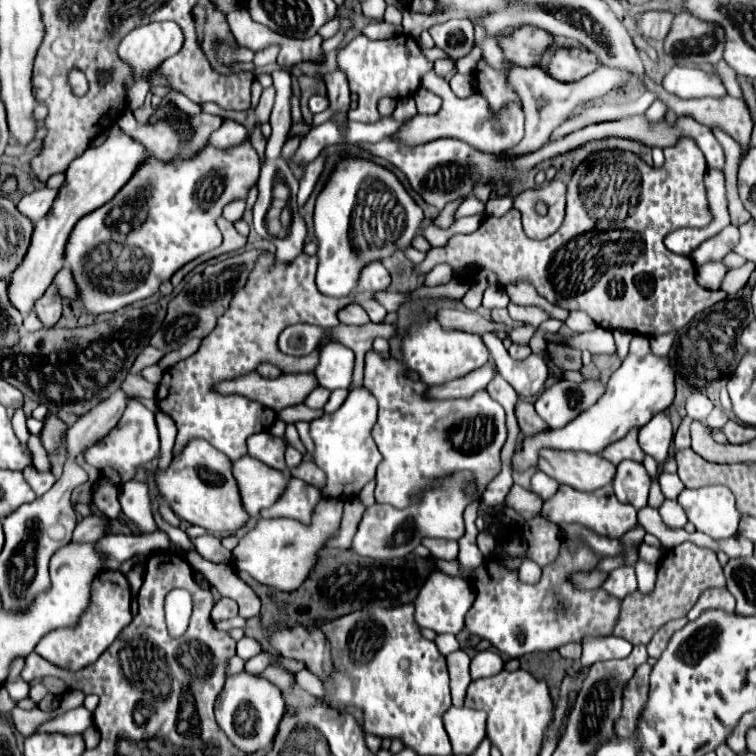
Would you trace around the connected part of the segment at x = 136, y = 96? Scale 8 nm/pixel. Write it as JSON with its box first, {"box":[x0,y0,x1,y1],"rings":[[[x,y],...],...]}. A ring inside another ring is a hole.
{"box":[117,22,183,110],"rings":[[[151,22],[145,26],[137,26],[135,30],[131,30],[117,46],[117,56],[131,66],[133,70],[133,84],[127,88],[127,106],[131,110],[139,108],[147,96],[147,92],[153,86],[153,76],[159,70],[159,66],[163,64],[163,60],[167,60],[169,56],[177,54],[183,46],[183,32],[179,28],[179,24],[175,22]]]}

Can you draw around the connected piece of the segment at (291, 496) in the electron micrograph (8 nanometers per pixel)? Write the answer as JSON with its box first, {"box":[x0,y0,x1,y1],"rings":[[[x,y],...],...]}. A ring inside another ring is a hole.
{"box":[261,472,323,524],"rings":[[[285,472],[285,476],[289,476],[287,492],[283,492],[277,504],[273,504],[271,508],[265,508],[261,516],[263,518],[291,518],[303,524],[311,524],[315,506],[323,498],[319,488],[305,484],[303,480],[295,480],[289,472]]]}

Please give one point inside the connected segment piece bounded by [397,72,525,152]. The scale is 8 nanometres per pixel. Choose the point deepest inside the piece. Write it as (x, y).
(472, 120)

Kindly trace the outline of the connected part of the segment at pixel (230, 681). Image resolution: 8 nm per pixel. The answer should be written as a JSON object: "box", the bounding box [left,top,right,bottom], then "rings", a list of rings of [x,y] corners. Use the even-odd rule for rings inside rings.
{"box":[215,672,285,754],"rings":[[[247,672],[227,678],[225,688],[219,694],[219,700],[215,704],[215,720],[219,728],[233,742],[233,746],[245,754],[255,754],[259,750],[265,750],[271,744],[277,732],[279,720],[283,718],[283,712],[285,712],[285,702],[283,702],[281,690],[271,682],[263,680],[261,676],[251,676]]]}

